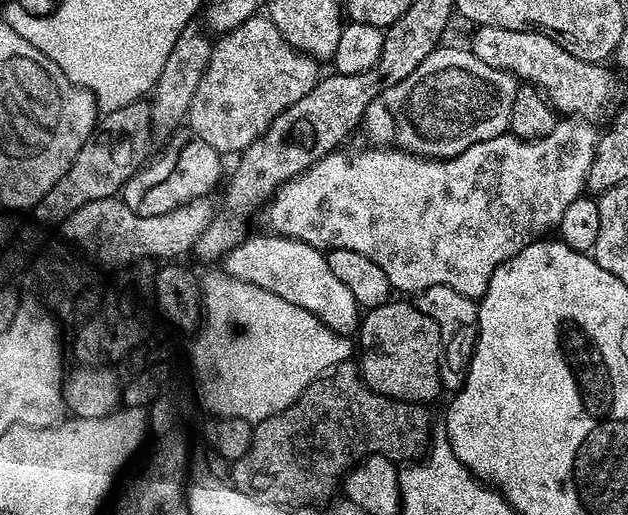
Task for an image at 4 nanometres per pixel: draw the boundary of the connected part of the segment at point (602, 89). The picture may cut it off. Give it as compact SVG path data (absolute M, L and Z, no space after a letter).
M481 24L472 36L470 51L474 58L486 62L503 72L509 72L517 81L535 84L543 92L557 113L568 118L595 121L612 100L612 76L603 63L591 64L582 58L574 58L545 32L523 32L502 26Z

